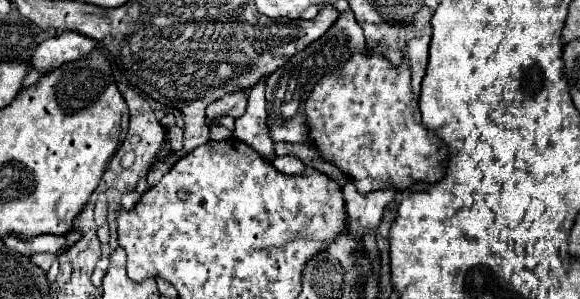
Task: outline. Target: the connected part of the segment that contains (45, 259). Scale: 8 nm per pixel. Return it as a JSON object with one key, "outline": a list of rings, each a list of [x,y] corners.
{"outline":[[[34,253],[31,256],[31,261],[39,266],[44,271],[48,271],[52,263],[55,261],[56,255],[51,253]]]}

